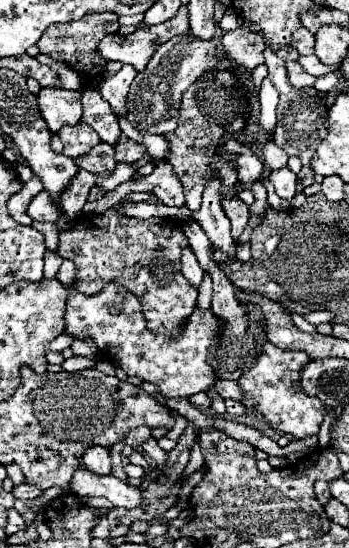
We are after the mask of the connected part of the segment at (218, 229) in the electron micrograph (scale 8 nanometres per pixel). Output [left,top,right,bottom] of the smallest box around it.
[187,178,235,262]

